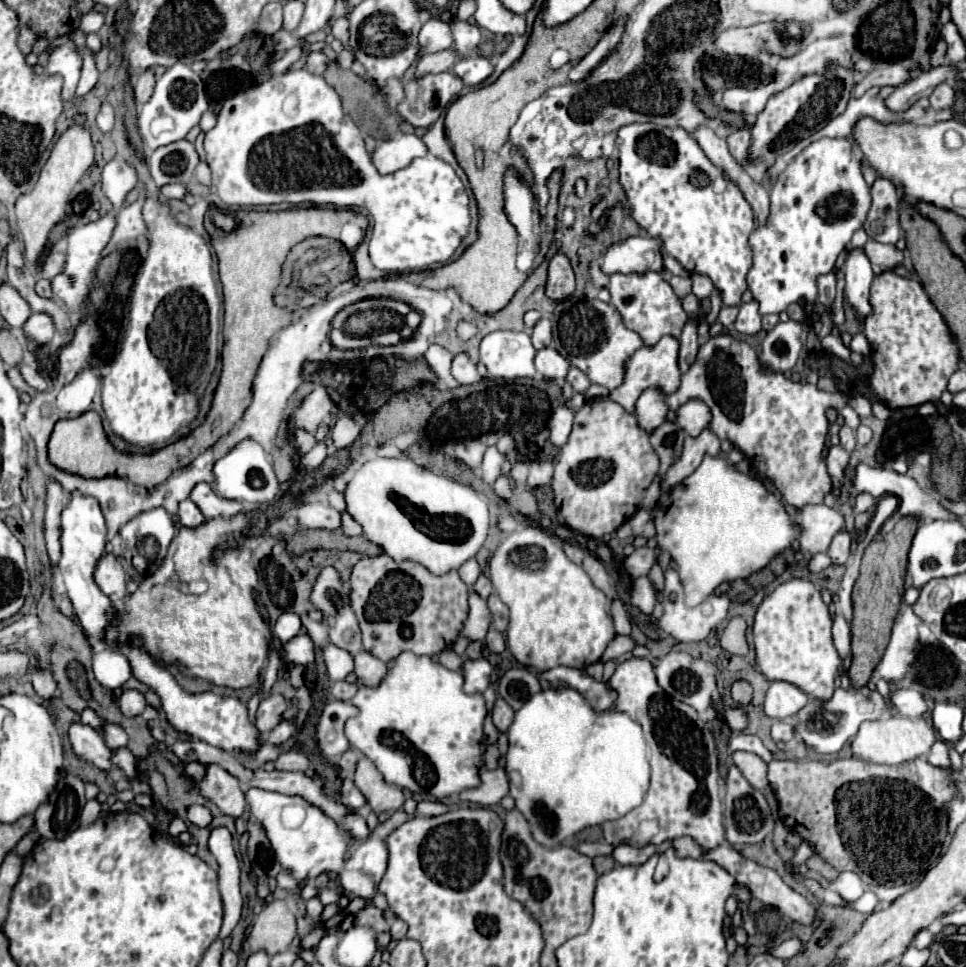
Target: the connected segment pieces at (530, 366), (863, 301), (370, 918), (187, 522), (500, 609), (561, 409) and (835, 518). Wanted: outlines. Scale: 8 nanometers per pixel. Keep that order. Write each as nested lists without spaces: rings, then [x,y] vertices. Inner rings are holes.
[[[494,331],[486,335],[480,343],[480,361],[486,365],[490,377],[516,379],[516,377],[534,377],[534,355],[536,349],[530,343],[530,335],[524,331]]]
[[[856,249],[848,253],[846,265],[844,265],[844,301],[856,311],[860,319],[870,317],[872,305],[870,305],[870,285],[874,281],[874,273],[870,267],[870,261],[866,255]]]
[[[368,901],[366,907],[354,915],[354,925],[370,925],[370,927],[374,927],[378,931],[378,941],[380,941],[382,947],[386,947],[390,943],[390,931],[388,931],[390,925],[388,925],[384,913],[378,907],[374,907],[372,901]]]
[[[186,499],[180,503],[180,511],[178,511],[178,519],[184,527],[188,529],[194,529],[202,523],[206,523],[206,517],[202,517],[202,511],[198,509],[198,505],[194,505],[194,501]]]
[[[492,593],[486,599],[486,603],[488,603],[488,609],[492,613],[492,627],[498,629],[500,633],[504,633],[508,627],[508,607],[500,601],[500,597],[496,593]]]
[[[558,405],[554,407],[548,421],[548,428],[550,429],[549,439],[556,447],[566,445],[570,433],[572,433],[572,425],[574,425],[574,411],[568,409],[566,405]]]
[[[824,503],[806,505],[800,509],[800,525],[800,549],[814,555],[818,551],[828,551],[834,535],[844,529],[844,515],[836,507]]]

